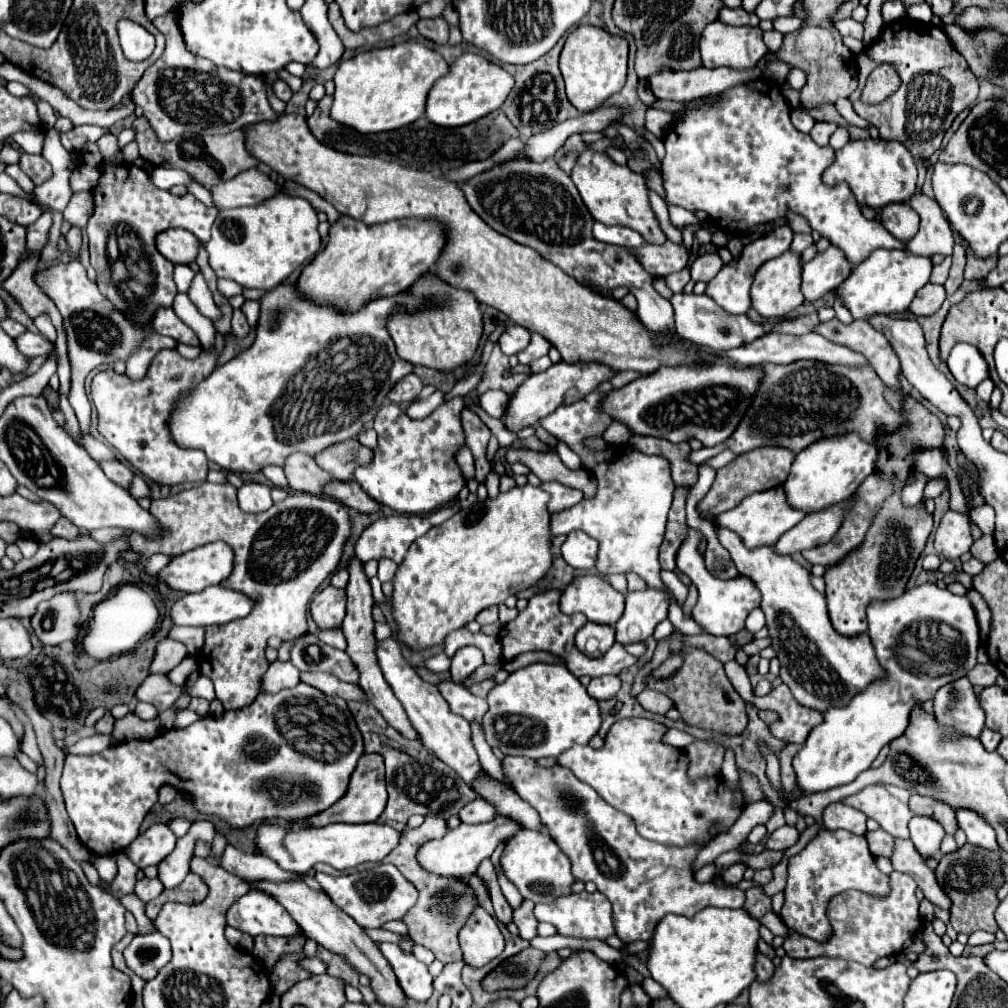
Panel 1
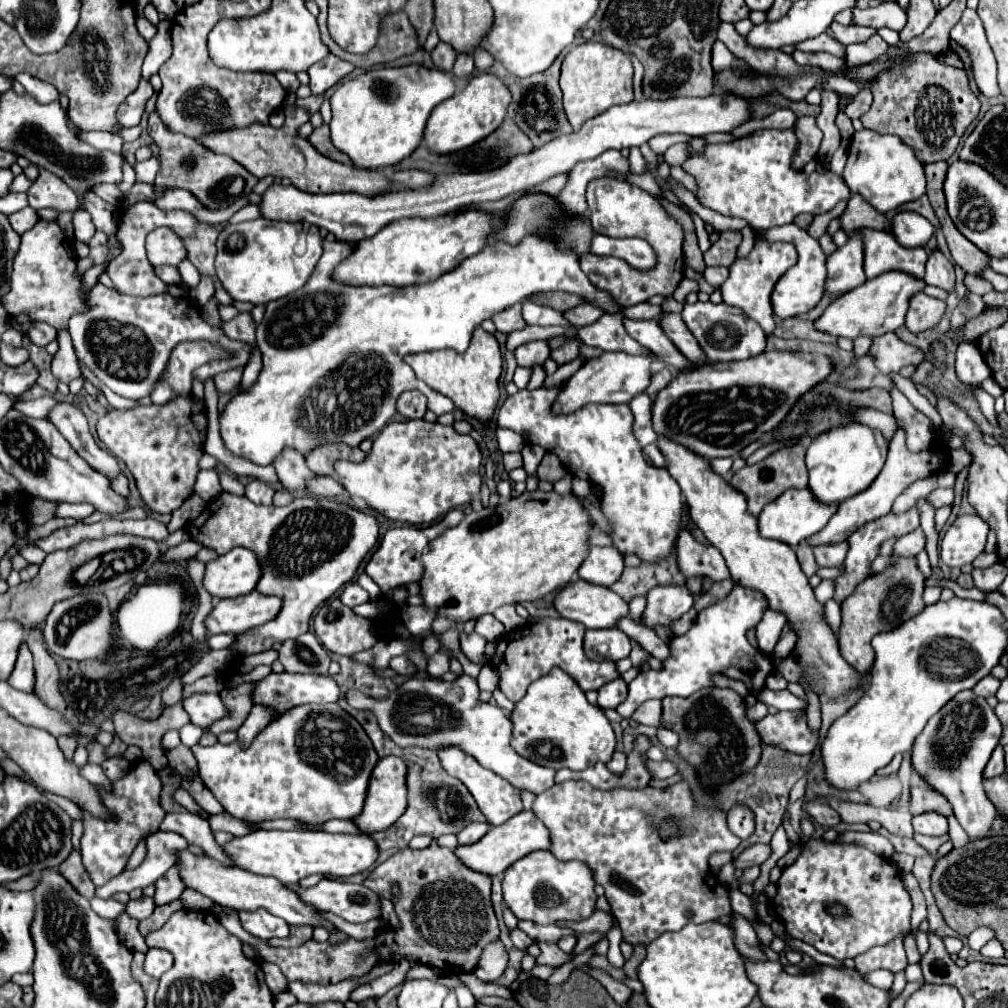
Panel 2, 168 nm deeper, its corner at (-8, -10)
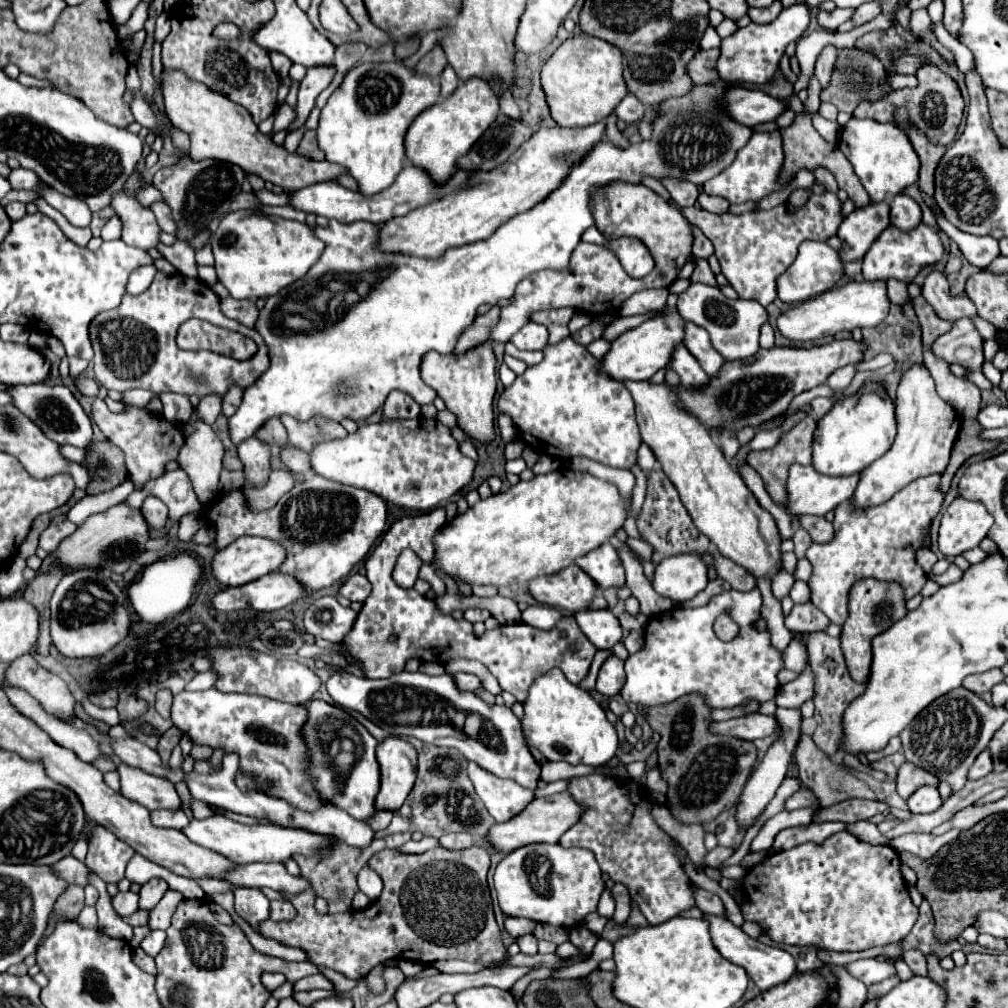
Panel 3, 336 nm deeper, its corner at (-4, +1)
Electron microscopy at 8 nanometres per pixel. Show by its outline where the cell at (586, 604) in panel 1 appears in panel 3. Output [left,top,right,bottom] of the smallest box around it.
[529,565,599,613]

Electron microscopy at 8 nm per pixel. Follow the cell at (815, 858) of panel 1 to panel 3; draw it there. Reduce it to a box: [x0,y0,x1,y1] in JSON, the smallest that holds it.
[741,831,919,951]

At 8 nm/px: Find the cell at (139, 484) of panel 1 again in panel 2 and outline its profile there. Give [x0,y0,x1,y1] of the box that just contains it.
[109,474,129,496]

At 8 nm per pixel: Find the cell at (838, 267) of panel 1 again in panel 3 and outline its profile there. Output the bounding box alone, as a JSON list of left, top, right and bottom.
[837,201,889,261]

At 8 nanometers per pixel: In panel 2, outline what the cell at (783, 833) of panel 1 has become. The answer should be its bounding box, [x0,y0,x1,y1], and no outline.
[733,844,771,868]

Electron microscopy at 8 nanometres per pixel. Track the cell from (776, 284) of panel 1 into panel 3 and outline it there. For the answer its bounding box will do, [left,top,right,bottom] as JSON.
[777,241,843,303]

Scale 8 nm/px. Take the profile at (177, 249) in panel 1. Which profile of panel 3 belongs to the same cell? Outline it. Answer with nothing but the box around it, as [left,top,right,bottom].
[111,193,161,249]

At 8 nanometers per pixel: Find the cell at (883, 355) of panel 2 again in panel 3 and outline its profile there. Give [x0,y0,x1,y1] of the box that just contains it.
[929,319,991,389]

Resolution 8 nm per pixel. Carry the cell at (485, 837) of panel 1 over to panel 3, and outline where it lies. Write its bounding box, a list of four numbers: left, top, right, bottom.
[485,793,581,853]

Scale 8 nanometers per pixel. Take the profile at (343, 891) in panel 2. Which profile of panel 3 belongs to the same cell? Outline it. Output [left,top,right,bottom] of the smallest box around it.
[225,863,313,895]

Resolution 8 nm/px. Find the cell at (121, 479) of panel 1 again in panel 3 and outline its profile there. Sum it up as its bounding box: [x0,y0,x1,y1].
[9,383,93,449]

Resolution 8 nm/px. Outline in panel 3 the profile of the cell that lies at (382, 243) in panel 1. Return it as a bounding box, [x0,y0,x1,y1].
[377,123,605,259]

